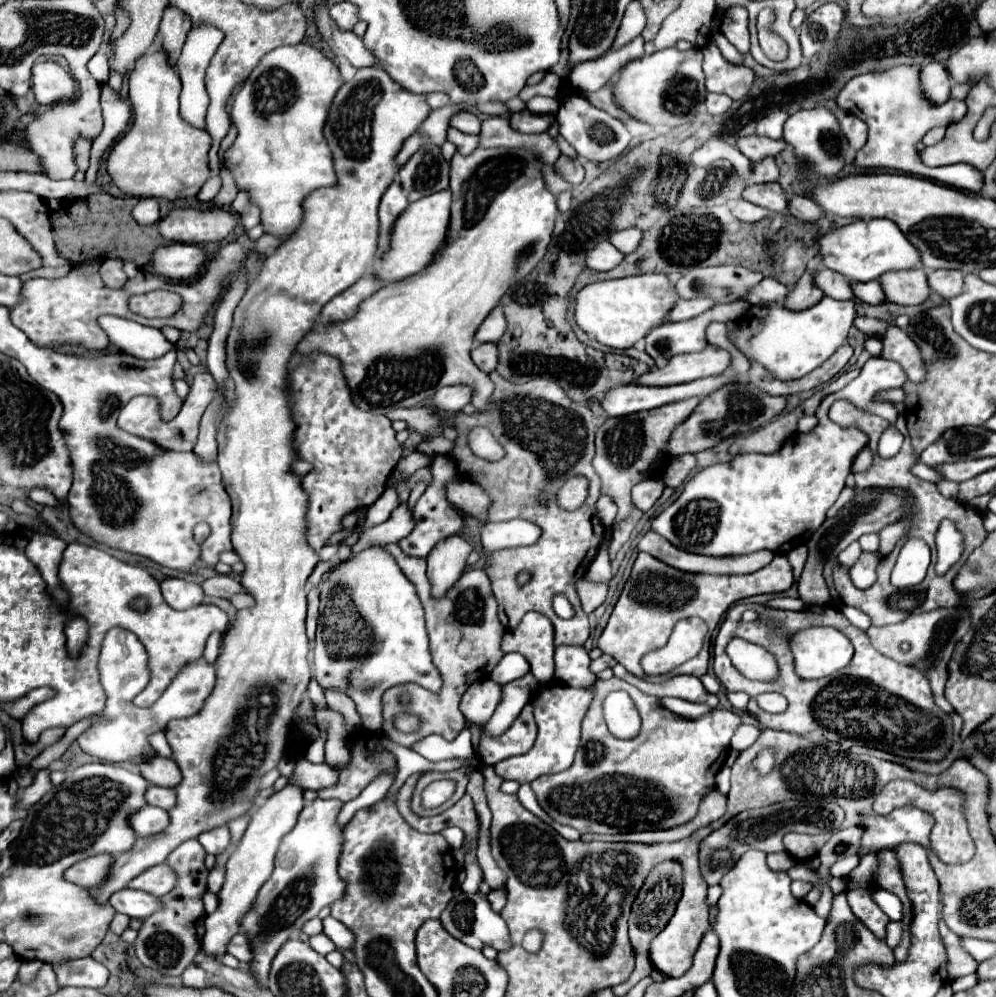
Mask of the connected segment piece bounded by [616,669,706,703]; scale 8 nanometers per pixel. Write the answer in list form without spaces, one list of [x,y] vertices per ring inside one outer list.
[[[616,669],[616,673],[618,673],[618,677],[622,677],[624,681],[638,687],[642,693],[652,695],[652,697],[680,697],[680,699],[694,701],[694,703],[698,703],[706,697],[706,689],[702,687],[700,679],[694,675],[676,675],[676,677],[662,681],[662,683],[650,683],[646,679],[630,675],[624,669],[622,671]]]

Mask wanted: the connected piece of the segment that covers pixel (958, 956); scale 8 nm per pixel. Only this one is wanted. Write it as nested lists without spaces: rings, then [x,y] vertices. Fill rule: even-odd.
[[[940,919],[940,923],[938,923],[938,927],[940,927],[940,935],[942,935],[942,941],[944,941],[944,945],[946,945],[948,961],[950,961],[948,979],[954,981],[954,979],[958,979],[958,977],[964,977],[964,975],[974,973],[980,963],[962,947],[962,937],[956,935],[954,931],[950,931],[942,919]]]

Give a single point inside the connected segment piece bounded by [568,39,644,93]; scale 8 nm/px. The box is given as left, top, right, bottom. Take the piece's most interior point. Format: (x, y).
(588, 76)

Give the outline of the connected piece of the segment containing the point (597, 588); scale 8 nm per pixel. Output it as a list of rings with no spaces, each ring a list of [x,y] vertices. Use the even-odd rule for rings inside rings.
[[[582,577],[582,581],[576,583],[576,591],[578,591],[578,595],[580,595],[582,609],[584,609],[586,613],[592,613],[598,605],[604,603],[606,593],[608,593],[608,583],[604,583],[604,585],[594,585],[594,583],[586,581],[586,577]]]

